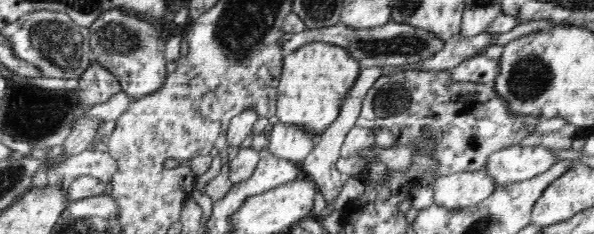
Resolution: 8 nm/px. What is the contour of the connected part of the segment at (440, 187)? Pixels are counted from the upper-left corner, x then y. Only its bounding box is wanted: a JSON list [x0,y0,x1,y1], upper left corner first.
[433,168,496,210]

